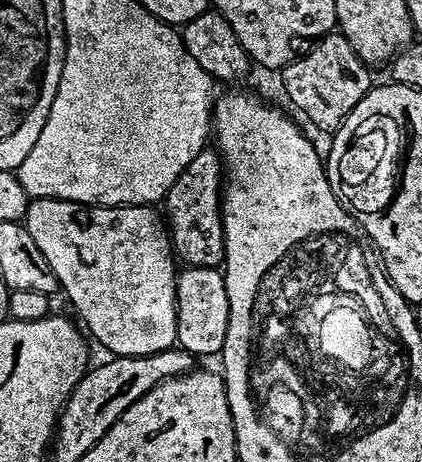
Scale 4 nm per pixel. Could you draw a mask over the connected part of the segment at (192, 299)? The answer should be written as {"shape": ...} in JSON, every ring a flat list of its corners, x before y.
{"shape":[[188,266,176,275,176,342,186,353,219,355,230,324,230,296,226,296,224,275,214,266]]}

